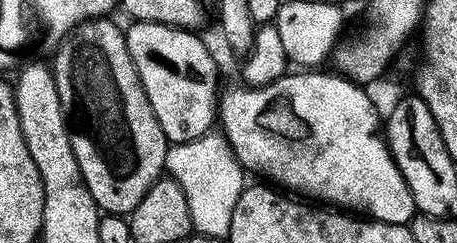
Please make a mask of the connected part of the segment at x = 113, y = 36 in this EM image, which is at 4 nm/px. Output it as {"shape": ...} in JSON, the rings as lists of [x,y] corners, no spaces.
{"shape":[[[112,19],[85,20],[69,33],[69,44],[55,61],[57,84],[55,91],[61,107],[61,119],[69,130],[71,150],[79,158],[79,170],[87,190],[103,216],[129,218],[151,186],[166,175],[165,135],[141,89],[131,54],[125,45],[124,31],[112,24]]]}

